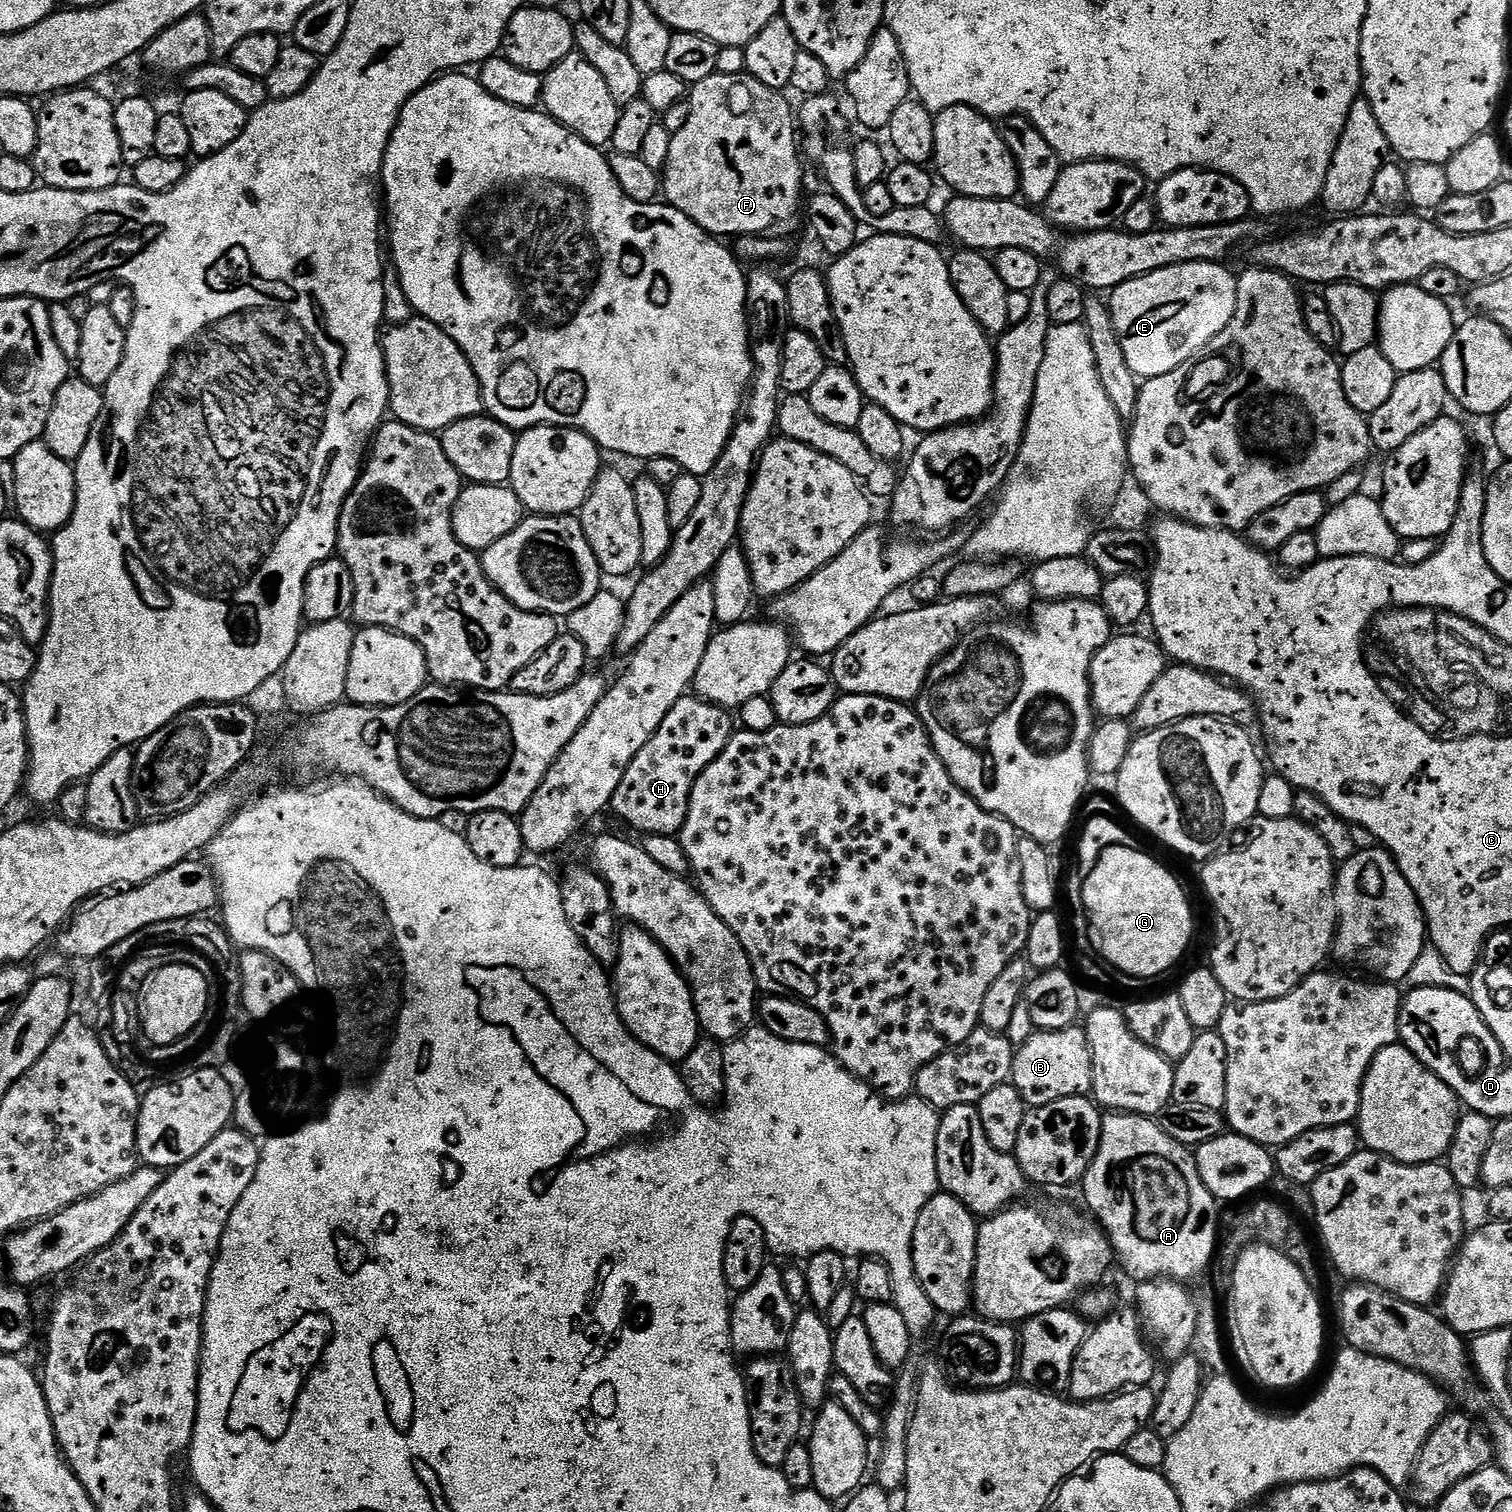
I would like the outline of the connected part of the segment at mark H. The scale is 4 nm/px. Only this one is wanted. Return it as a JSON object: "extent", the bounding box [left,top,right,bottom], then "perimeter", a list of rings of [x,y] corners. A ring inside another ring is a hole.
{"extent":[610,694,734,837],"perimeter":[[[695,694],[674,702],[670,714],[662,718],[662,726],[658,726],[654,738],[638,750],[622,782],[618,782],[610,812],[640,832],[641,837],[676,836],[686,822],[694,782],[702,770],[722,754],[734,735],[732,720],[734,724],[734,716],[729,709],[720,708]]]}

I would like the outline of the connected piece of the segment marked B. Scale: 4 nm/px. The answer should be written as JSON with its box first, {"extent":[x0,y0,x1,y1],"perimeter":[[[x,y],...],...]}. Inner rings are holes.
{"extent":[1010,1026,1096,1106],"perimeter":[[[1073,1026],[1053,1032],[1036,1030],[1033,1033],[1033,1036],[1024,1045],[1019,1045],[1016,1048],[1010,1081],[1022,1094],[1025,1105],[1039,1106],[1050,1102],[1058,1102],[1058,1098],[1091,1093],[1094,1088],[1096,1066],[1092,1063],[1092,1046],[1088,1041],[1087,1031],[1083,1027]]]}

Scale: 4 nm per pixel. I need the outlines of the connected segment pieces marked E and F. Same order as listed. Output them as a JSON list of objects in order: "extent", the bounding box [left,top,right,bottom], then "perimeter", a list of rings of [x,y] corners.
[{"extent":[1111,260,1240,380],"perimeter":[[[1207,260],[1166,266],[1111,289],[1112,326],[1130,371],[1149,380],[1195,361],[1215,336],[1236,317],[1240,301],[1237,273]]]},{"extent":[662,72,804,238],"perimeter":[[[715,72],[710,78],[702,78],[702,82],[691,85],[690,99],[690,119],[682,130],[672,134],[670,144],[670,154],[662,169],[662,196],[667,203],[678,209],[686,218],[690,218],[703,231],[709,232],[717,238],[739,238],[742,236],[758,236],[771,233],[771,228],[776,228],[779,224],[788,224],[796,215],[802,212],[802,200],[800,195],[804,192],[804,168],[800,165],[800,148],[796,145],[796,132],[798,136],[798,120],[794,115],[794,108],[788,105],[788,100],[784,97],[783,91],[766,86],[758,82],[758,78],[749,76],[744,72],[738,74],[722,74]]]}]

